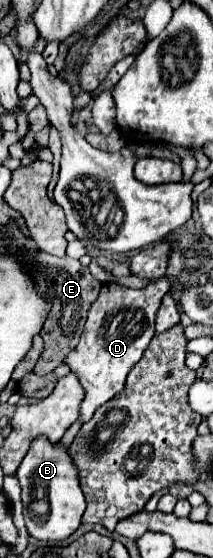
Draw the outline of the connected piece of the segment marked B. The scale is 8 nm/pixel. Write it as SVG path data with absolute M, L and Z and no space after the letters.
M44 435L36 437L26 457L22 459L16 477L22 485L26 529L34 539L62 541L80 527L86 501L80 489L80 473L76 471L76 463L72 463L72 457L68 455L68 447L64 447L62 443L52 443L44 439Z

